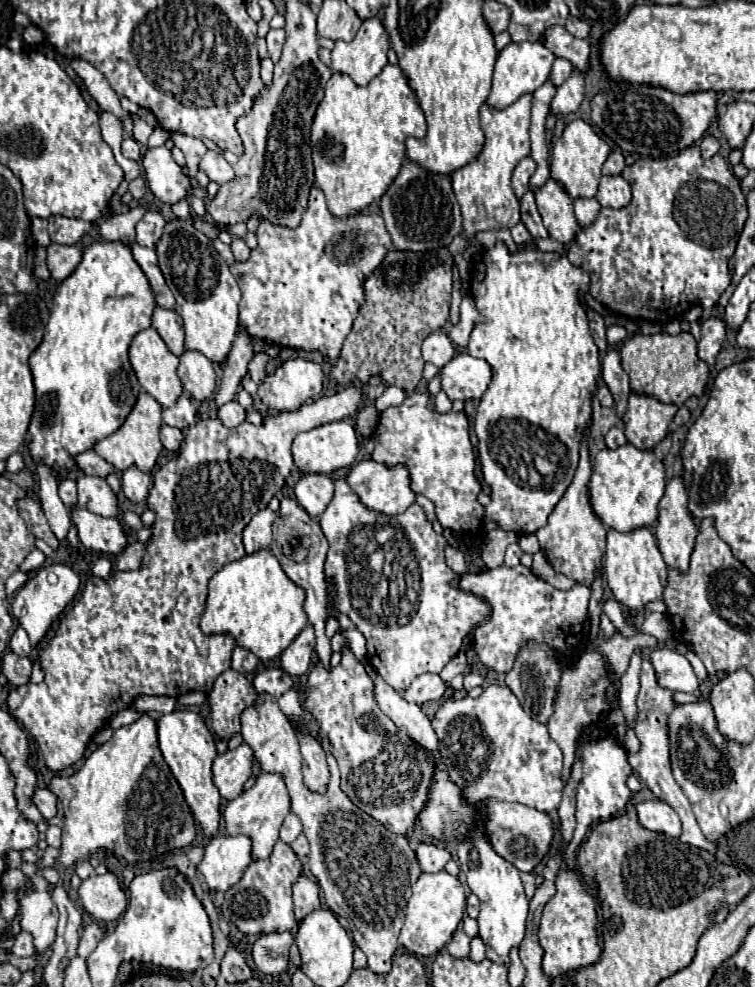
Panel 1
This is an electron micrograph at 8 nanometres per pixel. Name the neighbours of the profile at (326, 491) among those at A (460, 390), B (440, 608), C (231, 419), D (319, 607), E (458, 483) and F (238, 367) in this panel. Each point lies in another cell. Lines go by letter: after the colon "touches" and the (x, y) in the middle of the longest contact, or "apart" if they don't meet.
A: apart
B: touches (330, 501)
C: apart
D: touches (303, 508)
E: apart
F: apart

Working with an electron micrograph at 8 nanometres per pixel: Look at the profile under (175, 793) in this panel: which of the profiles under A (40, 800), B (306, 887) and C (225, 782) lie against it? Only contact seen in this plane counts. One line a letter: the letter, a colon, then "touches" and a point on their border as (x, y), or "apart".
A: touches (52, 793)
B: apart
C: apart

